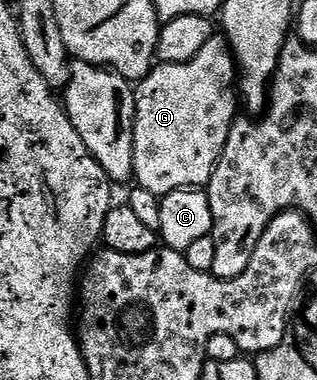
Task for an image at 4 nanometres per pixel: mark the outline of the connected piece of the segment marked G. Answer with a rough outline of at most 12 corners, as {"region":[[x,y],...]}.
{"region":[[224,36],[135,86],[133,178],[208,187],[239,117]]}

